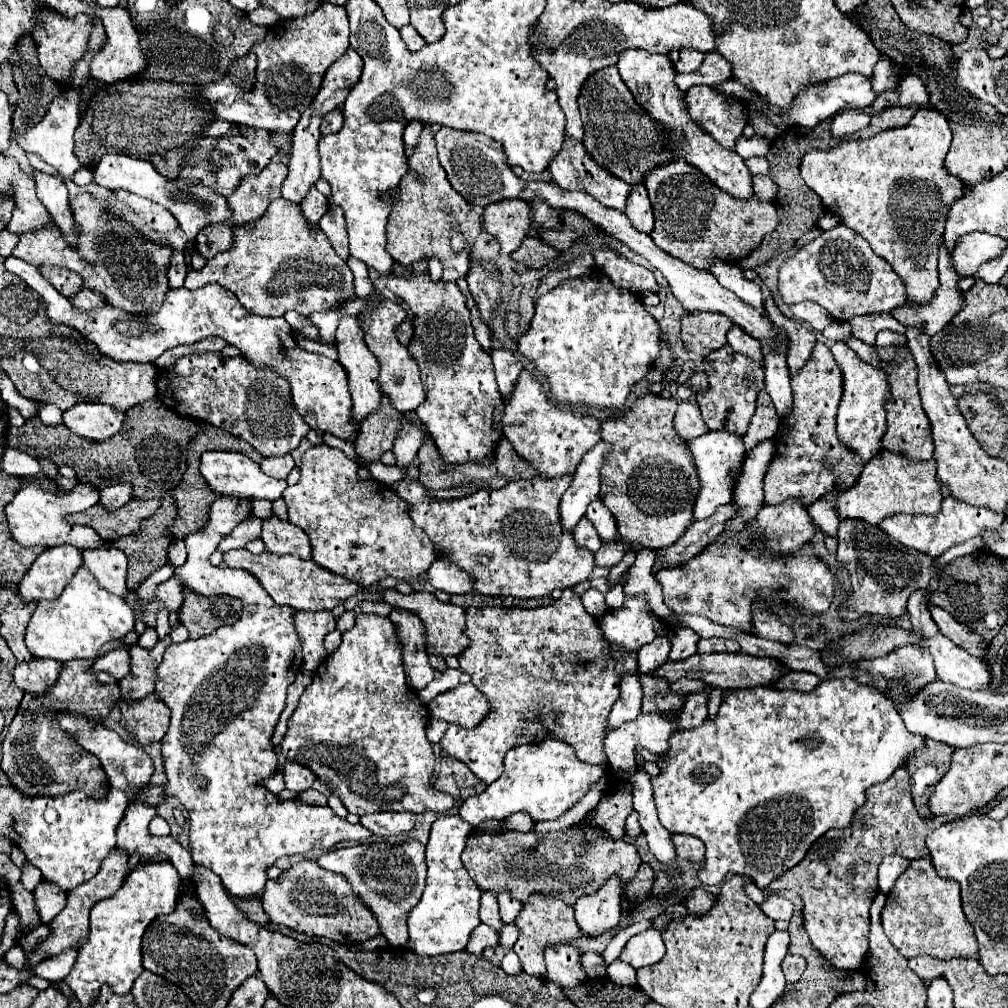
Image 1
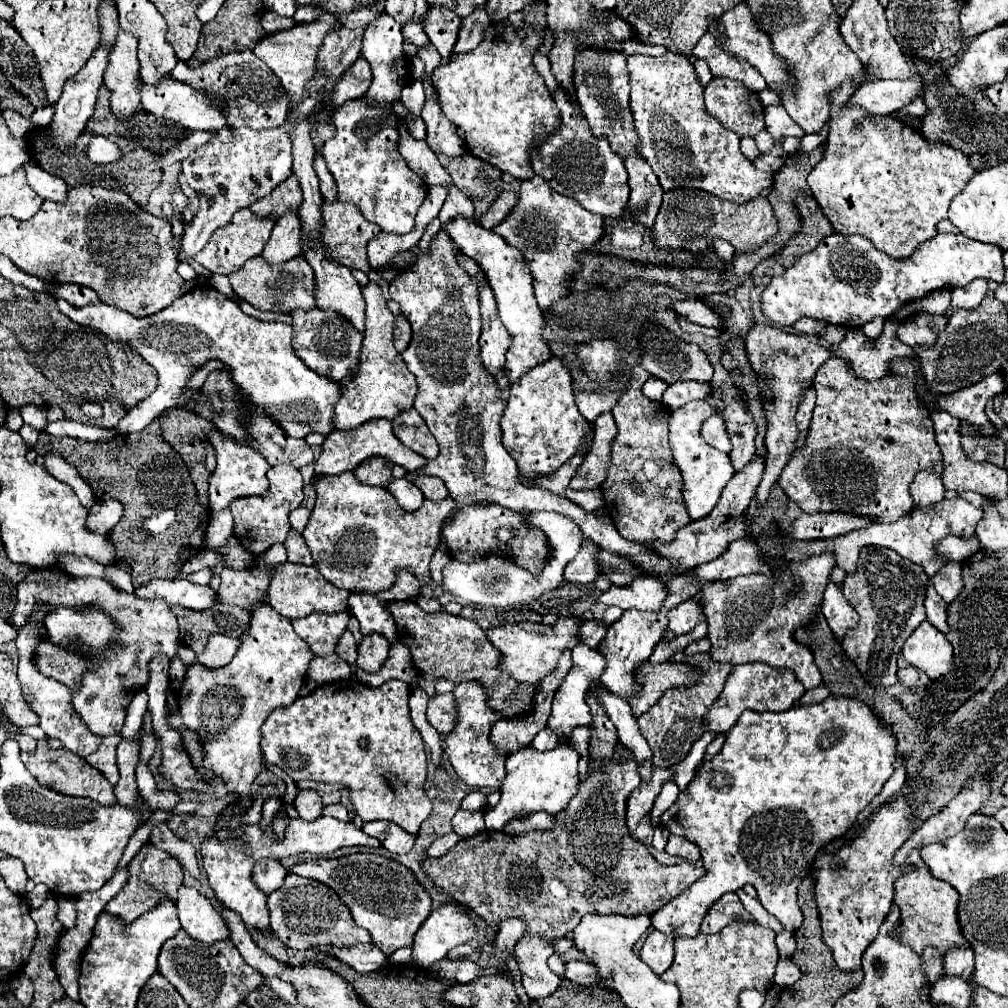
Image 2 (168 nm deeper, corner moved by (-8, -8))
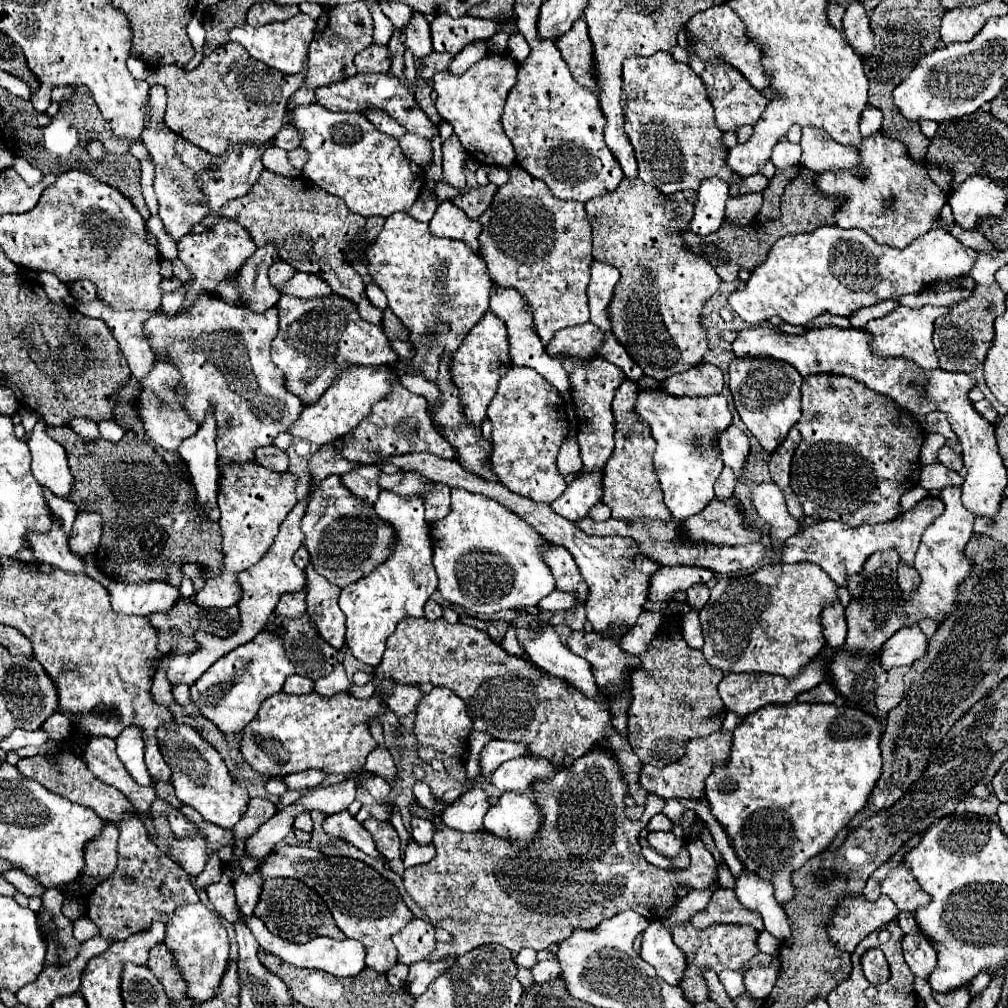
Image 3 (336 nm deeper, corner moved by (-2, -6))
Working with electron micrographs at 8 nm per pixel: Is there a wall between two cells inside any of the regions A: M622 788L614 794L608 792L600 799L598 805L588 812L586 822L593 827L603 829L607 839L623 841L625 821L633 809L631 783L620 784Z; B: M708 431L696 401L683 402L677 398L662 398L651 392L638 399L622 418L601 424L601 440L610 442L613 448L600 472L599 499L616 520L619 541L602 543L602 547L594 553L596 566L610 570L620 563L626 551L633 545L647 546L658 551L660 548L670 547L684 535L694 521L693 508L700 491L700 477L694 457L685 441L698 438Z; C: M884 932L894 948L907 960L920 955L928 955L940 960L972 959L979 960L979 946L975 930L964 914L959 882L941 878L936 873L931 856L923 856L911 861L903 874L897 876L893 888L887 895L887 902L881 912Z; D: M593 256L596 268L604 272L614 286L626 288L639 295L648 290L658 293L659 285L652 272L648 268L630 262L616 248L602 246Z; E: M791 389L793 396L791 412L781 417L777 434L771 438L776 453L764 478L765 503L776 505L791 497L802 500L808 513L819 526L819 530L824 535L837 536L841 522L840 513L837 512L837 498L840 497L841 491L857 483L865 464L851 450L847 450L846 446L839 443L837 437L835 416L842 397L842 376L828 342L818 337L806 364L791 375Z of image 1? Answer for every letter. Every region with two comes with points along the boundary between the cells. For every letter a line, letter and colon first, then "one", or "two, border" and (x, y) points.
A: one
B: two, border (680, 401), (672, 418), (672, 426), (675, 433), (684, 441)
C: one
D: one
E: two, border (840, 491), (834, 489), (827, 491), (807, 507)

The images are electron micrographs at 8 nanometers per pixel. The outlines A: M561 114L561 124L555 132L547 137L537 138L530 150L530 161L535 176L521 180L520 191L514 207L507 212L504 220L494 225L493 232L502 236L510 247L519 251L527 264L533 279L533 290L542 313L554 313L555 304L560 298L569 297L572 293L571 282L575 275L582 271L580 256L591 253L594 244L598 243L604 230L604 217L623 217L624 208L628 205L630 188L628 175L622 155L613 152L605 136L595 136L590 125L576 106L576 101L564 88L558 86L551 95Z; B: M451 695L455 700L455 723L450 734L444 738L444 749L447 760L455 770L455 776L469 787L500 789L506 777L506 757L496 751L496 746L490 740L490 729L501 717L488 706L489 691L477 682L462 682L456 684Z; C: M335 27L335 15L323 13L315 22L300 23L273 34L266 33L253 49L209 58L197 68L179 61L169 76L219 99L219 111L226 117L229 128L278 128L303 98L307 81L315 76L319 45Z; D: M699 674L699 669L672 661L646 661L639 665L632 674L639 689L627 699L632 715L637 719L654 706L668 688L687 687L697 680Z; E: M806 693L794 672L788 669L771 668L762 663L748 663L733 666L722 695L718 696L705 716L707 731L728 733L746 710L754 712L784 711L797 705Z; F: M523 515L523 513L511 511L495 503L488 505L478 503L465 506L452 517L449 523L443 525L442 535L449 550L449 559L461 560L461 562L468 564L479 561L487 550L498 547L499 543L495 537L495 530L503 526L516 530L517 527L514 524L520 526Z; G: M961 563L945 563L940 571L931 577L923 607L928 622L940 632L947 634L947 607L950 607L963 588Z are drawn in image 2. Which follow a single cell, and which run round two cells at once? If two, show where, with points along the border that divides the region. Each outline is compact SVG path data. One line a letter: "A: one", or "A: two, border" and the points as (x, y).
A: two, border (535, 175), (539, 175), (556, 191), (573, 198), (588, 211), (604, 216)
B: one
C: two, border (253, 49), (252, 51), (281, 82), (281, 85), (289, 95), (288, 105), (291, 108)
D: one
E: one
F: one
G: two, border (930, 581), (933, 583), (933, 587), (946, 607)

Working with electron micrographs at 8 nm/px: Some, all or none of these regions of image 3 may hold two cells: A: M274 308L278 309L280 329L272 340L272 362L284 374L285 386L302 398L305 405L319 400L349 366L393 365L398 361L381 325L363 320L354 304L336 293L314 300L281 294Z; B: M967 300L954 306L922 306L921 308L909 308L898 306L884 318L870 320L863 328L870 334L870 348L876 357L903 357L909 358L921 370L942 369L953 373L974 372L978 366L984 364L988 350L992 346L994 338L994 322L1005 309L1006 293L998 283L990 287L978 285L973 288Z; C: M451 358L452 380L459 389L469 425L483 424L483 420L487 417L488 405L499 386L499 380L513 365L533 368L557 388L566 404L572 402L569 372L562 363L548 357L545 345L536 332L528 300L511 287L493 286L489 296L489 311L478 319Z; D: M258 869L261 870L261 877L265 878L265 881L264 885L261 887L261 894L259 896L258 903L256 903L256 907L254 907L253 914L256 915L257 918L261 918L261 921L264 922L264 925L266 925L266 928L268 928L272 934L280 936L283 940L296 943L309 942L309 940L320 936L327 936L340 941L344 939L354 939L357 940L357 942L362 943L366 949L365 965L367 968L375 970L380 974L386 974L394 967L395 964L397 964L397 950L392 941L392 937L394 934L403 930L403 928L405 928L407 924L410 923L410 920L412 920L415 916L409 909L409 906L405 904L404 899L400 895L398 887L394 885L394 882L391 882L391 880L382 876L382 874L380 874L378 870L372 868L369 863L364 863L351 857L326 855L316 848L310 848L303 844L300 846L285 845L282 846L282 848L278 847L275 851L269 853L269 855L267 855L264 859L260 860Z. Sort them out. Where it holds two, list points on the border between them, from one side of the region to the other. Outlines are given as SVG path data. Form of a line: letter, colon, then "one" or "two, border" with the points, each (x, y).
A: one
B: two, border (953, 306), (947, 314), (939, 317), (933, 323), (932, 343), (939, 368)
C: two, border (489, 311), (505, 326), (508, 355), (513, 364)
D: two, border (265, 879), (270, 877), (291, 877), (303, 881), (323, 899), (335, 924), (347, 938)

